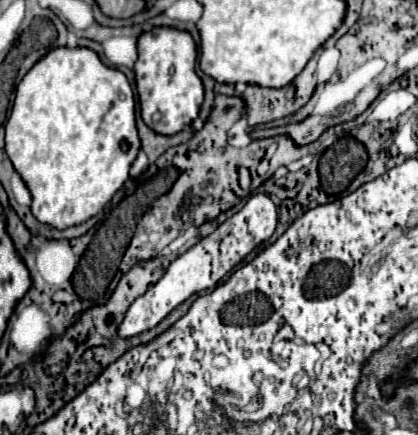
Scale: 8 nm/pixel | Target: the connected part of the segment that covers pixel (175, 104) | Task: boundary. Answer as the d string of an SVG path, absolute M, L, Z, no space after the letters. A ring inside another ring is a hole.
M155 27L139 35L137 49L139 59L133 71L139 93L141 117L153 131L159 131L163 135L179 133L199 115L203 103L203 83L195 73L195 41L189 31L179 31L173 27Z

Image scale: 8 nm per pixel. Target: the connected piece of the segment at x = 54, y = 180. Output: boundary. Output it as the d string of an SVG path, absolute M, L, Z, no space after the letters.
M57 47L57 49L51 49L43 59L39 59L29 71L27 75L21 79L21 83L17 85L15 89L15 101L13 101L13 111L7 119L7 125L5 125L5 151L7 151L7 157L11 159L15 171L21 175L21 179L25 181L25 185L29 187L31 191L31 197L33 197L33 203L31 203L31 211L33 215L41 221L41 223L47 223L51 227L57 227L57 229L67 229L71 225L79 225L83 221L87 221L89 217L97 215L107 203L109 199L115 195L115 191L127 181L129 177L129 167L133 163L133 159L137 157L137 151L141 147L141 141L139 141L139 135L137 135L137 125L135 125L135 97L133 97L133 89L127 81L127 77L115 69L115 67L109 67L105 65L99 55L89 49L89 47L75 47L75 49L69 49L69 47Z

